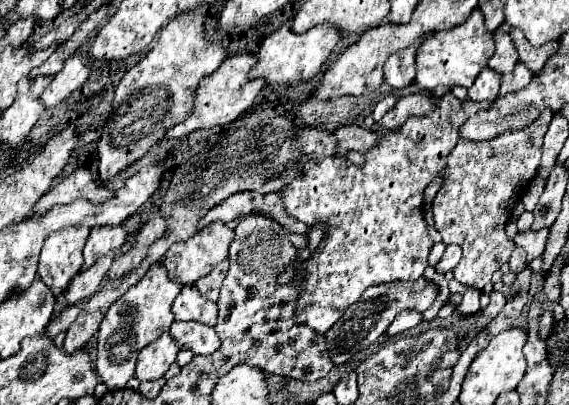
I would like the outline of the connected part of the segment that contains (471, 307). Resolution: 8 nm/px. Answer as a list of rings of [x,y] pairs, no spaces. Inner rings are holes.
[[[469,289],[469,291],[463,295],[463,301],[461,301],[461,305],[457,307],[457,311],[459,311],[459,313],[465,313],[465,315],[477,313],[477,311],[479,311],[479,297],[481,297],[481,291],[479,291],[479,289]]]

